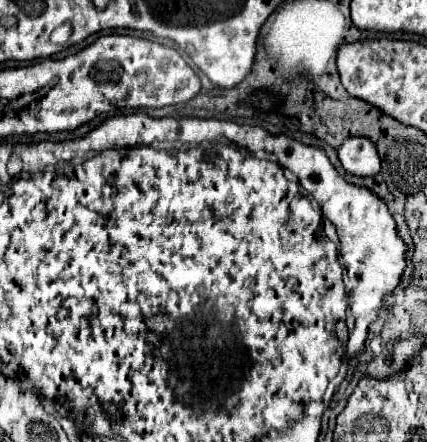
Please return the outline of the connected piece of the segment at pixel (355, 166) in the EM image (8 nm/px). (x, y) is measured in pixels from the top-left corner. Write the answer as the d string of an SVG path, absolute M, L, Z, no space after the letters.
M365 136L345 140L345 144L339 148L339 160L341 166L355 176L375 176L381 170L377 146Z

